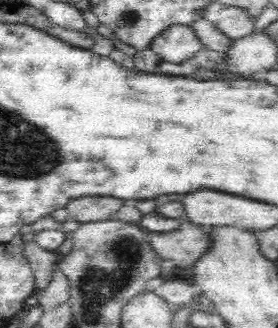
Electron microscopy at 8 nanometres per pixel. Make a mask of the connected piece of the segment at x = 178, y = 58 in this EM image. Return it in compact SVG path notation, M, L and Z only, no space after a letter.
M172 24L152 38L149 49L172 64L180 64L203 49L194 29L186 24Z

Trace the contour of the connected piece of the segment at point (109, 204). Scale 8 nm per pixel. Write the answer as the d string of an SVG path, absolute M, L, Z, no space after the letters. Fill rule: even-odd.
M82 197L68 202L68 220L81 224L115 220L125 202L112 197Z

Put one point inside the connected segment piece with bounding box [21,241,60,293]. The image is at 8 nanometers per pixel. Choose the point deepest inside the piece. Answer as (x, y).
(42, 262)

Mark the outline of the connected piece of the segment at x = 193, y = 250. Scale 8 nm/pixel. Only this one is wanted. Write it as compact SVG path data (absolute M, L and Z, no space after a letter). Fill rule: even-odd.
M182 220L178 228L166 233L148 232L152 251L162 260L171 260L174 266L186 268L204 254L208 248L208 228L198 227Z

